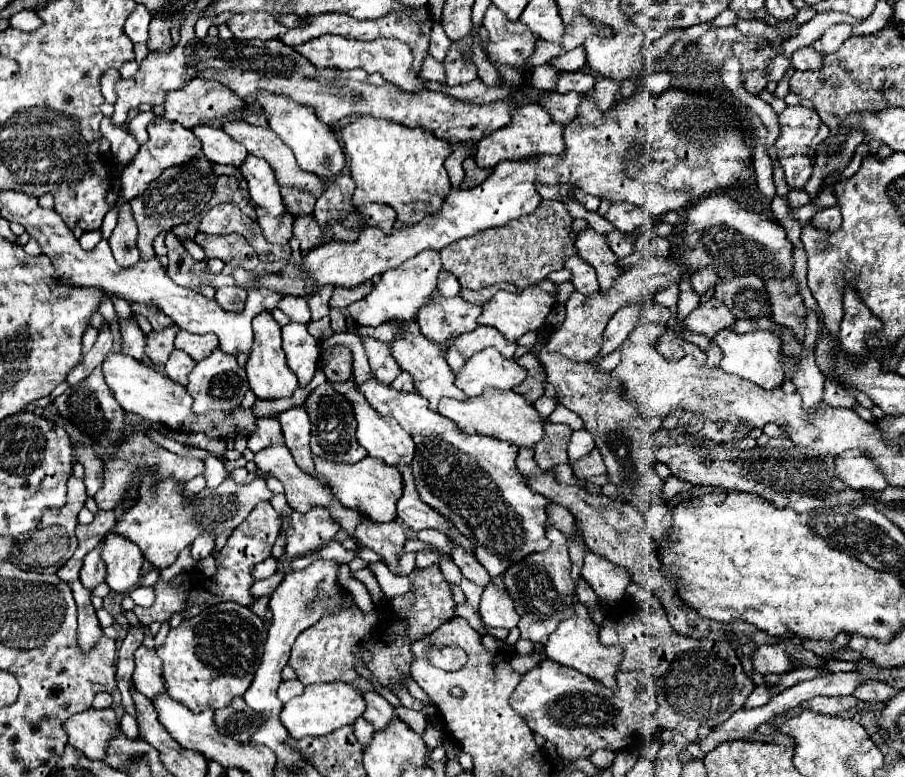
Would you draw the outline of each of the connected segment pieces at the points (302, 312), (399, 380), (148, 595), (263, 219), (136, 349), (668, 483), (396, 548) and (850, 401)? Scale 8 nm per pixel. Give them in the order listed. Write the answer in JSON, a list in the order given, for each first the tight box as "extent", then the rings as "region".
[{"extent":[277,296,311,324],"region":[[[287,296],[287,298],[279,300],[279,306],[277,308],[283,314],[287,314],[289,320],[297,320],[297,322],[305,322],[305,324],[309,324],[309,320],[311,320],[311,312],[309,312],[309,306],[307,306],[307,300],[305,298]]]},{"extent":[391,372,415,392],"region":[[[401,372],[397,378],[395,378],[395,382],[391,384],[395,390],[399,388],[399,390],[405,390],[405,392],[413,392],[415,390],[415,386],[413,386],[413,378],[407,374],[407,372]]]},{"extent":[129,586,154,608],"region":[[[154,586],[137,587],[129,593],[129,596],[134,600],[135,604],[144,608],[150,607],[154,600]]]},{"extent":[257,208,293,244],"region":[[[257,208],[257,222],[263,230],[263,236],[267,238],[267,242],[273,244],[287,244],[291,238],[291,230],[293,230],[293,214],[285,212],[281,214],[281,218],[271,218],[271,214],[265,214],[265,210]]]},{"extent":[121,318,145,360],"region":[[[133,318],[121,322],[121,336],[123,336],[123,354],[133,356],[135,360],[145,358],[145,334],[137,326]]]},{"extent":[661,476,691,502],"region":[[[669,476],[669,478],[665,480],[665,486],[661,488],[661,494],[665,494],[665,502],[667,502],[667,500],[673,500],[679,492],[685,492],[689,486],[691,486],[689,482],[679,480],[679,478],[675,478],[675,476]]]},{"extent":[355,518,407,574],"region":[[[363,518],[355,536],[361,542],[365,542],[367,548],[375,550],[393,574],[399,574],[397,566],[399,566],[399,558],[403,554],[403,546],[407,542],[407,536],[405,536],[403,526],[399,522],[377,524],[369,518]]]},{"extent":[823,380,857,408],"region":[[[825,380],[825,394],[823,394],[825,402],[829,406],[843,406],[843,408],[853,408],[857,402],[855,398],[845,392],[845,388],[837,382],[837,380]]]}]

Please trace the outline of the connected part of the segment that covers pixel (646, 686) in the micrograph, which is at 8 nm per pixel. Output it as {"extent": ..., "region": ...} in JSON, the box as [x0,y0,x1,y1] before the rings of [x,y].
{"extent":[511,658,661,758],"region":[[[545,658],[539,666],[535,666],[531,672],[523,676],[523,682],[517,686],[515,694],[511,696],[511,706],[527,720],[529,728],[535,734],[541,734],[547,742],[557,746],[557,752],[561,758],[589,758],[599,748],[619,752],[635,746],[637,738],[641,744],[649,738],[657,738],[661,732],[655,718],[655,712],[657,712],[655,684],[653,684],[653,678],[645,672],[625,672],[625,674],[619,672],[617,688],[609,690],[599,682],[593,682],[585,674],[579,674],[573,668],[565,668]]]}

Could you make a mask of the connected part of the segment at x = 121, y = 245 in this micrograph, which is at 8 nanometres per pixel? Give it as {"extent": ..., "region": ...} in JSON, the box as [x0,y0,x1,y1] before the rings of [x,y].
{"extent":[109,204,141,266],"region":[[[123,204],[121,208],[123,210],[119,212],[119,222],[109,238],[109,244],[111,244],[115,260],[121,266],[135,266],[141,258],[137,250],[137,226],[135,226],[129,204]]]}

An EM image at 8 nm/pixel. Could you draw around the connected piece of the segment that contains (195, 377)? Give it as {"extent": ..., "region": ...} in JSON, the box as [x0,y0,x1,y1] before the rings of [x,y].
{"extent":[187,348,249,414],"region":[[[215,348],[205,360],[197,362],[195,368],[189,372],[189,384],[187,392],[193,398],[193,412],[195,414],[205,414],[211,410],[221,410],[221,412],[231,412],[237,408],[249,390],[249,382],[245,376],[245,370],[237,366],[237,358],[221,352]]]}

